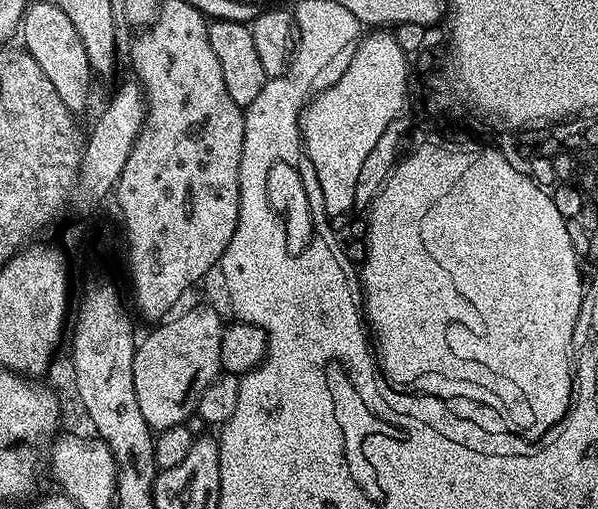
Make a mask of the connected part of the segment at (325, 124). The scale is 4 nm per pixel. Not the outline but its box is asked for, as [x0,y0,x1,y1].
[298,30,410,218]

